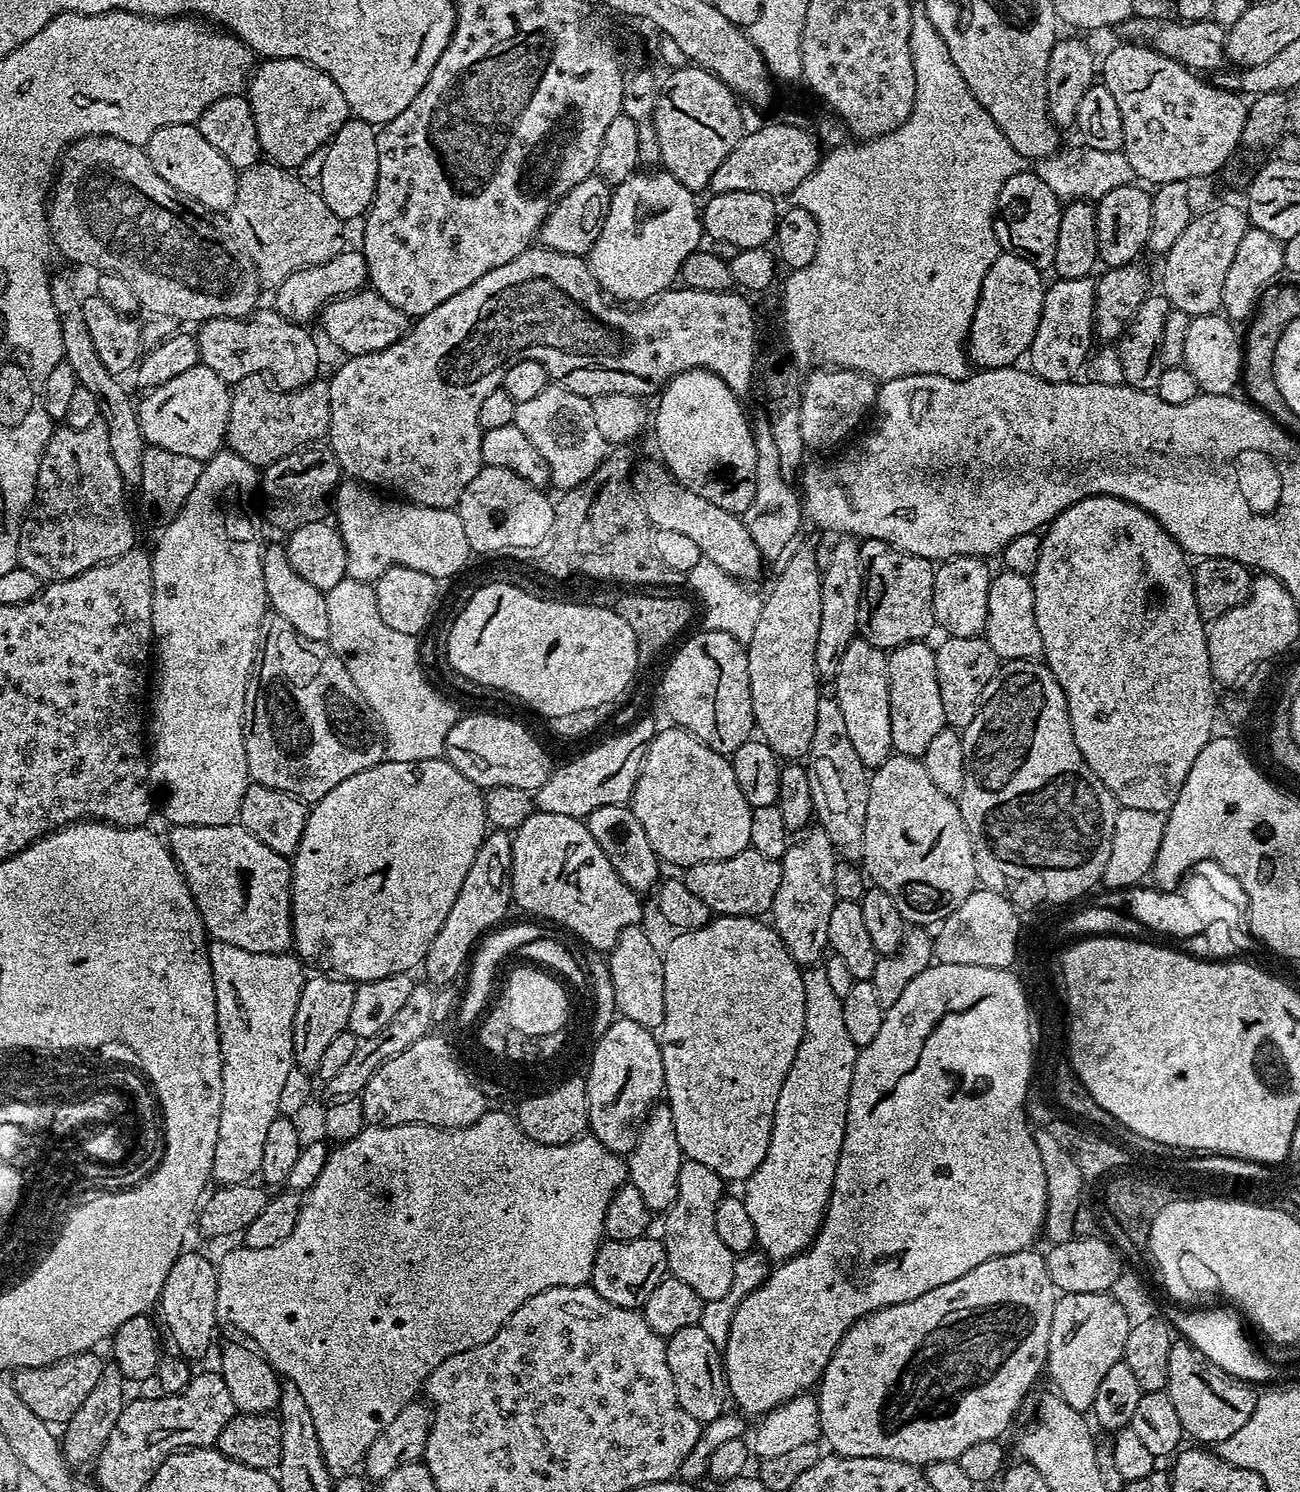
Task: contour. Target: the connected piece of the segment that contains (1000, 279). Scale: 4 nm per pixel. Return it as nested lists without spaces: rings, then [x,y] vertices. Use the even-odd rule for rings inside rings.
[[[1005,251],[986,270],[972,328],[968,331],[968,358],[977,369],[1011,368],[1019,356],[1021,359],[1027,353],[1038,330],[1038,318],[1042,318],[1046,280],[1040,276],[1041,269],[1030,266],[1026,258]]]

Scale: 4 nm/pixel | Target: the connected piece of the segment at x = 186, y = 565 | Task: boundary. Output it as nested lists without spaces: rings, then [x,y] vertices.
[[[231,450],[215,452],[210,459],[203,461],[198,482],[190,490],[190,498],[182,506],[180,513],[163,525],[160,541],[156,549],[151,549],[152,557],[152,639],[154,641],[154,691],[150,696],[150,763],[148,778],[155,795],[158,808],[164,811],[169,825],[189,824],[190,826],[222,826],[233,823],[240,815],[242,794],[246,794],[250,777],[246,766],[246,746],[244,745],[244,726],[246,709],[250,704],[250,677],[258,660],[258,645],[262,635],[262,625],[270,605],[266,594],[266,582],[262,574],[262,543],[256,537],[256,528],[252,525],[252,495],[258,492],[258,469],[246,458],[238,458]]]

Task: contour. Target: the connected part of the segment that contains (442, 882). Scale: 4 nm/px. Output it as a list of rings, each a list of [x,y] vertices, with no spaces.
[[[386,758],[382,763],[358,774],[350,774],[346,782],[338,782],[338,786],[334,786],[326,798],[317,800],[309,807],[306,830],[302,830],[302,842],[298,842],[298,850],[290,858],[292,943],[295,955],[305,965],[313,964],[321,973],[353,982],[377,980],[403,972],[411,973],[412,968],[419,969],[425,954],[430,950],[430,942],[434,942],[434,934],[442,930],[442,922],[446,922],[446,914],[450,914],[450,906],[454,906],[454,898],[458,898],[458,890],[462,890],[462,878],[466,878],[466,870],[470,870],[470,862],[474,862],[474,854],[478,854],[478,846],[482,846],[485,835],[484,792],[446,758],[422,762],[394,762]]]

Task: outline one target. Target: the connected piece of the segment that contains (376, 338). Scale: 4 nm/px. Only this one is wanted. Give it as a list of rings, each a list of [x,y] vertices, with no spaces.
[[[361,290],[350,296],[341,296],[338,300],[329,300],[318,317],[318,324],[324,327],[329,342],[337,344],[344,354],[361,356],[367,352],[386,350],[386,346],[402,339],[410,327],[410,318],[402,310],[390,306],[390,302],[377,292]]]

